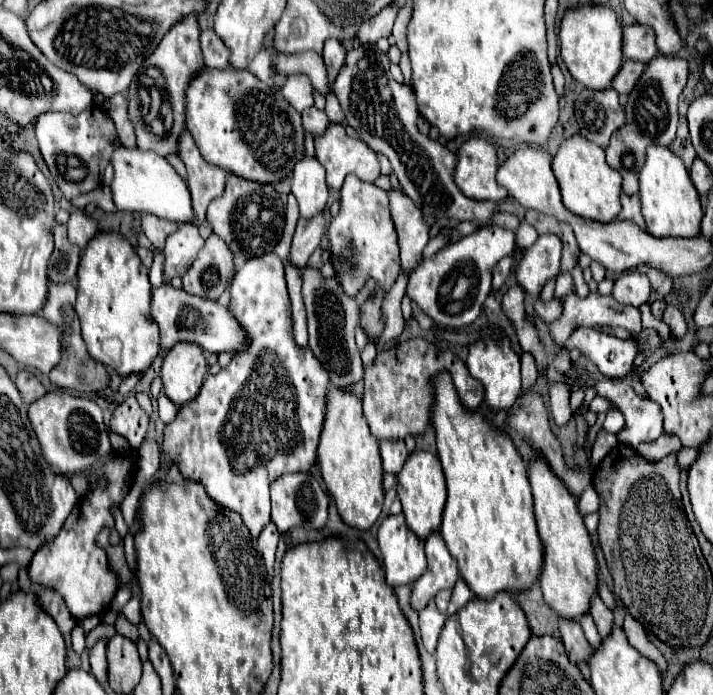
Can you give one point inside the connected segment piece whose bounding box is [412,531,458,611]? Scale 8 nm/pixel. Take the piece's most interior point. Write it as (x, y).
(442, 572)

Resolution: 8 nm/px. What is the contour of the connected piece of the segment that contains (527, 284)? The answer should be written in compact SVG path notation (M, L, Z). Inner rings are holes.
M540 235L538 241L522 253L522 259L516 269L518 283L524 287L526 293L538 299L544 283L558 277L560 261L562 239L558 235Z

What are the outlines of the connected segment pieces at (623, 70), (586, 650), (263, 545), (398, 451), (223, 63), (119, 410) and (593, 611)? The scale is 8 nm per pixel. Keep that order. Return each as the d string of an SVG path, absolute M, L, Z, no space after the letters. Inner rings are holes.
M624 61L622 63L622 67L620 67L620 71L616 73L616 77L612 79L612 87L618 91L618 93L630 93L632 91L632 87L636 85L636 81L638 81L638 77L642 75L642 71L644 71L644 63L638 63L638 61Z
M558 619L558 629L560 629L560 639L566 647L566 653L570 657L572 663L578 663L578 661L586 661L594 647L586 641L584 633L582 633L582 627L578 625L576 619Z
M270 521L270 523L264 527L264 531L258 535L258 539L256 539L258 551L262 553L264 563L266 563L266 571L268 571L270 575L272 575L272 571L274 571L274 553L276 553L278 537L280 537L278 527Z
M382 441L380 453L382 453L384 471L388 471L388 473L398 473L402 469L402 463L408 457L404 441Z
M212 29L202 31L200 45L202 45L202 55L204 55L204 67L208 67L208 69L232 67L230 65L232 51L222 43L222 39Z
M128 396L119 404L112 415L110 429L126 437L132 449L138 449L148 427L148 415L140 408L134 396Z
M598 595L592 597L592 605L590 605L590 615L594 617L596 621L596 627L598 627L598 633L602 637L606 637L610 633L610 627L614 625L612 621L612 611L602 603L602 599Z

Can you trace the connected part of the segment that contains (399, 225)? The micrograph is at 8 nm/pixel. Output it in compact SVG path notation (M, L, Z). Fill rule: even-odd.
M392 187L388 191L388 197L390 197L392 221L398 231L402 267L404 269L414 267L414 263L418 263L418 259L422 259L422 251L424 251L426 243L430 241L430 237L428 237L430 227L426 225L422 211L398 187Z

